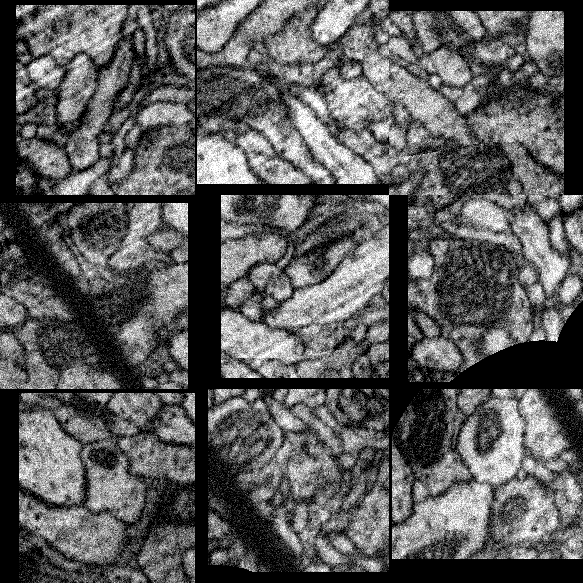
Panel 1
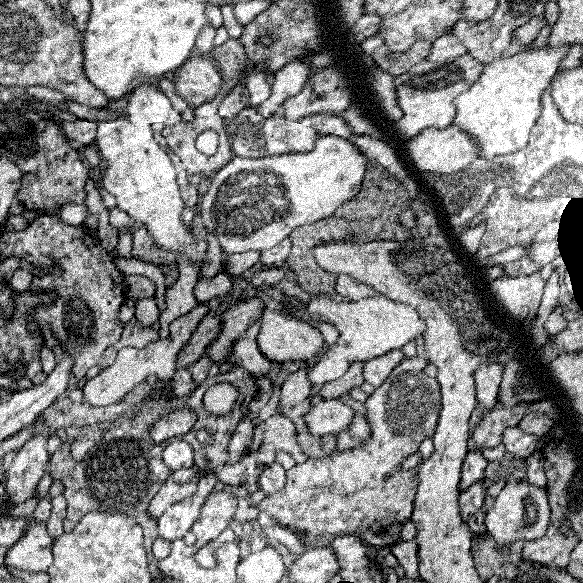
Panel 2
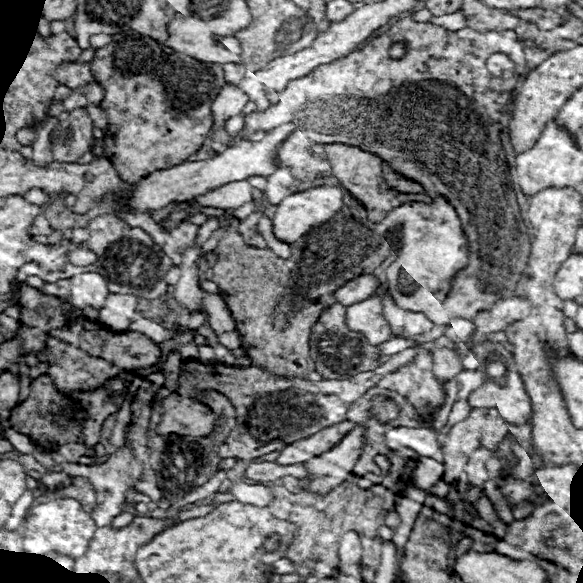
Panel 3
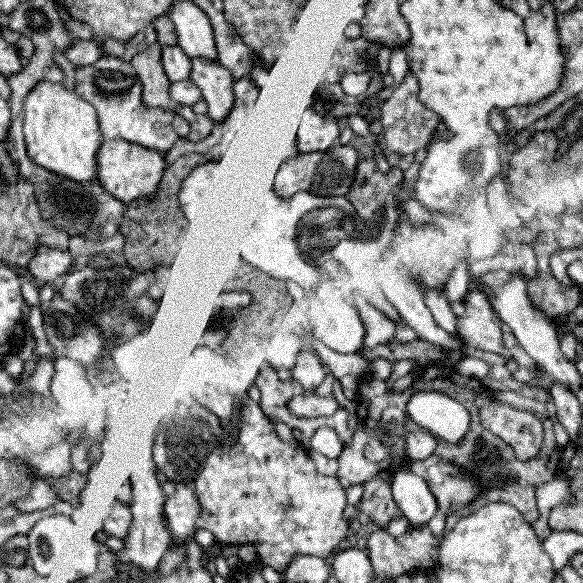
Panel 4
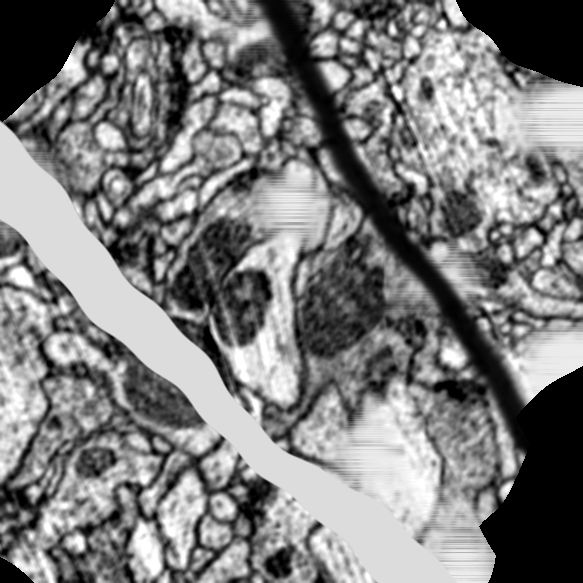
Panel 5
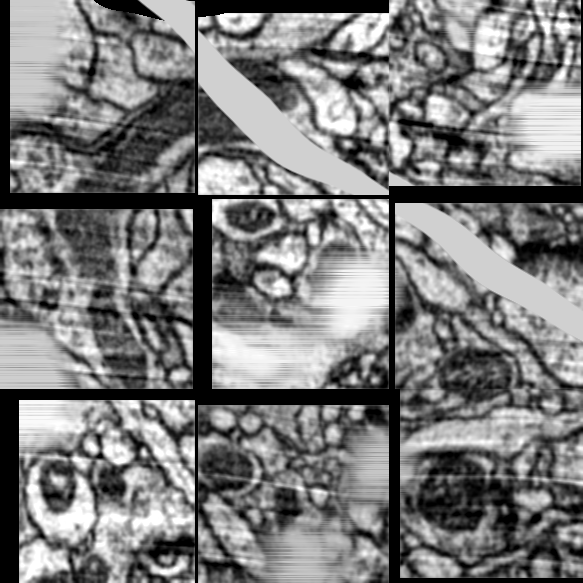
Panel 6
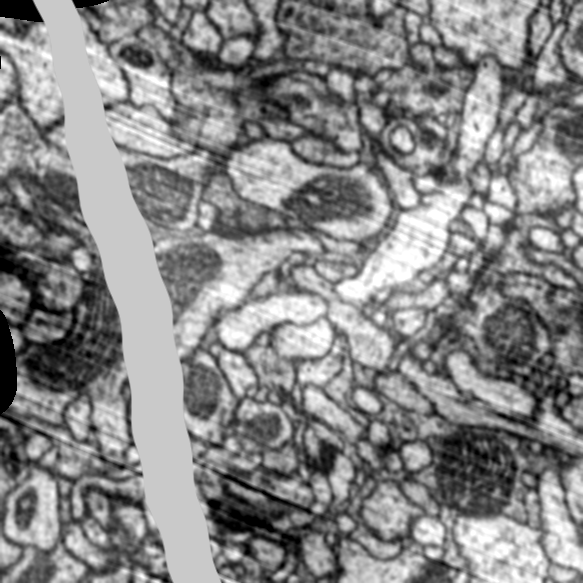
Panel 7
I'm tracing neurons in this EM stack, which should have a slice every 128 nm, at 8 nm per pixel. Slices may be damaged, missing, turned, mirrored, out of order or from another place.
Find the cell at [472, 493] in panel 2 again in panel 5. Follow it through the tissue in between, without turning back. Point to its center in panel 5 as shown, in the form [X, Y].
[531, 236]

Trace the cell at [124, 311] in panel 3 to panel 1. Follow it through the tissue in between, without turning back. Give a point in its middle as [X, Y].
[330, 438]

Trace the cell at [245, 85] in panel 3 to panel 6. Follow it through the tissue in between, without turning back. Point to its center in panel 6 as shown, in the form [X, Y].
[91, 443]

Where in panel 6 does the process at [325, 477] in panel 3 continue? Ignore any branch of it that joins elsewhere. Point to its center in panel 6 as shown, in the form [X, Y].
[70, 232]

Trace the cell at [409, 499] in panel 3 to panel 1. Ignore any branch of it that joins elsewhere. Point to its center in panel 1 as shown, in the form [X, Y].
[162, 114]

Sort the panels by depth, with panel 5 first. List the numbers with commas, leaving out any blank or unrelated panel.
5, 4, 2, 7, 1, 6, 3

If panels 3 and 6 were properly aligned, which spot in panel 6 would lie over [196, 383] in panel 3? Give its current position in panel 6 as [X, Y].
[379, 413]

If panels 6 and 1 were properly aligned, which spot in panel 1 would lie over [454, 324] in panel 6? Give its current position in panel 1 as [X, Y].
[415, 126]

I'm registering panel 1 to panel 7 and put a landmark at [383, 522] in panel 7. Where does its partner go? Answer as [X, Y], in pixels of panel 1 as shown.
[366, 533]

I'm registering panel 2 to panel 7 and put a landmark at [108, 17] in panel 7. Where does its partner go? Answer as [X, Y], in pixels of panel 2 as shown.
[489, 28]

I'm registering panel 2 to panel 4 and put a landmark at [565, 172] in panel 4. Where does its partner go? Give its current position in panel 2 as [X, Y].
[30, 167]

